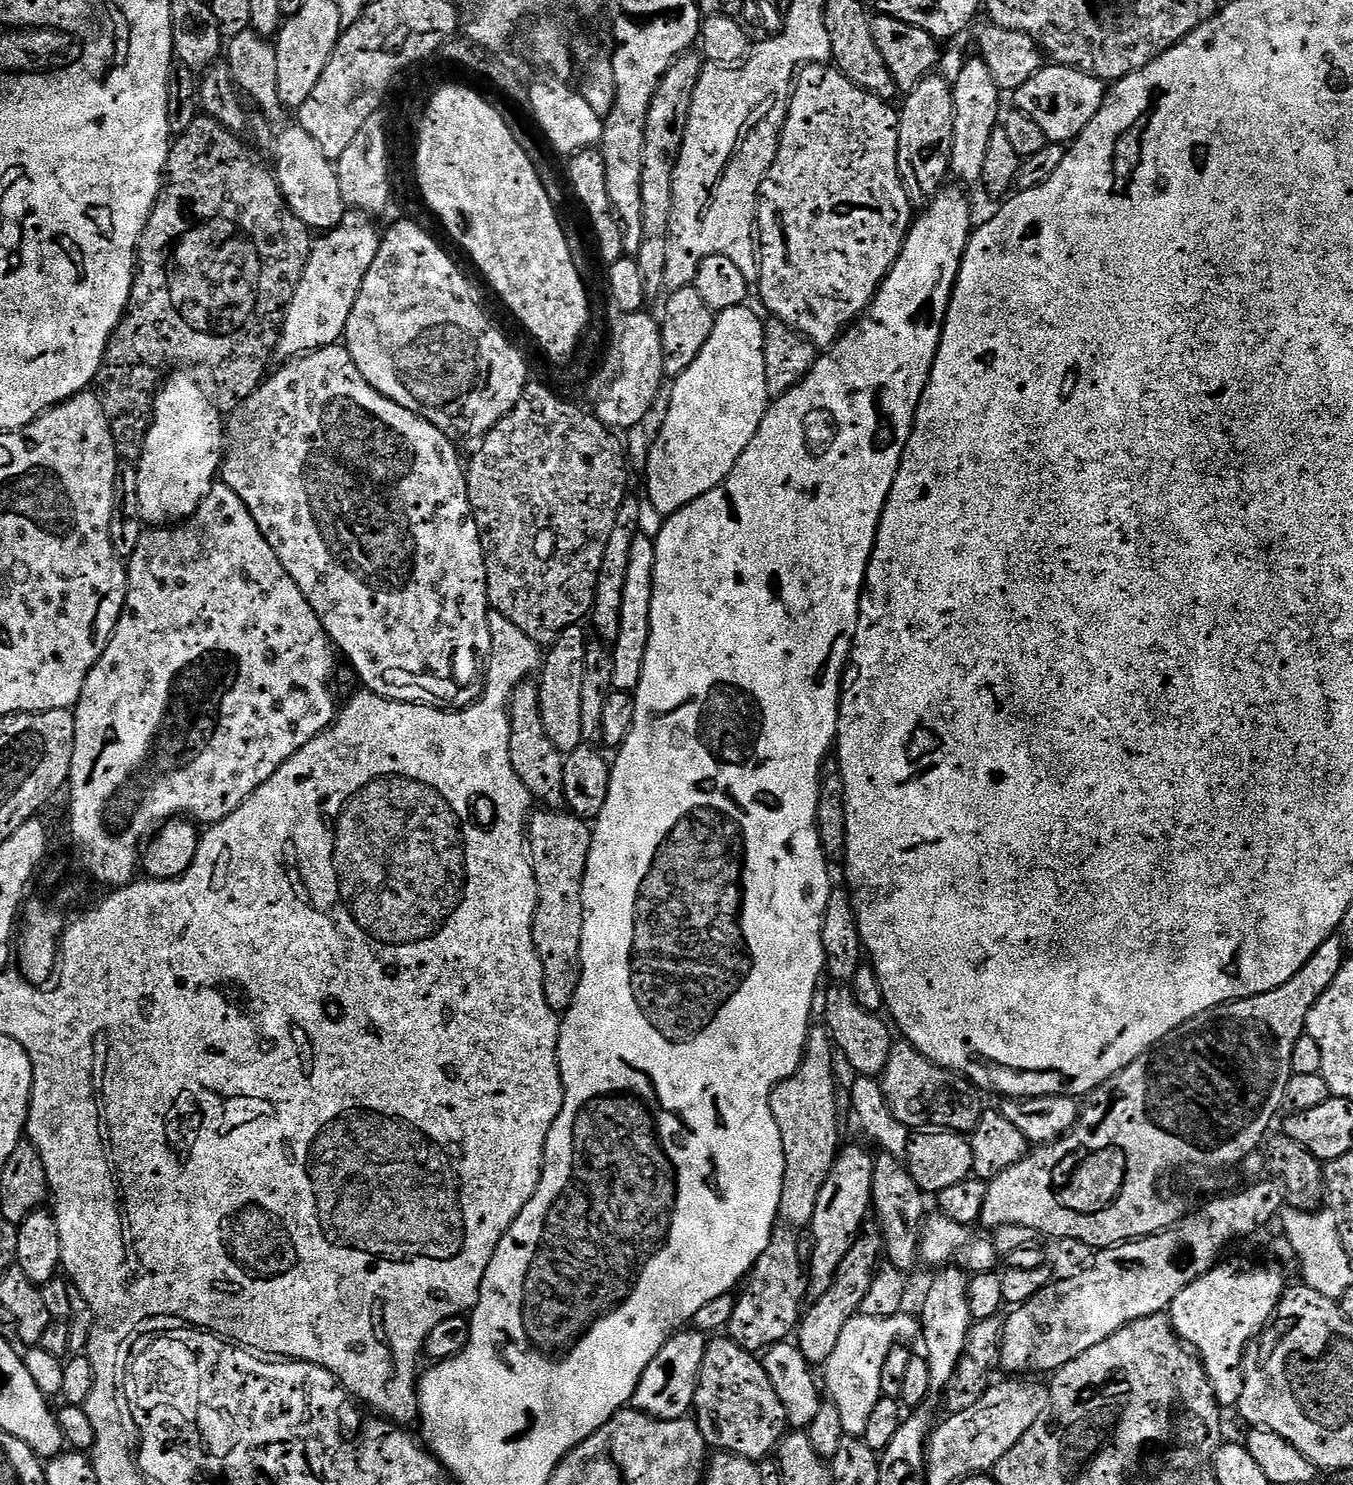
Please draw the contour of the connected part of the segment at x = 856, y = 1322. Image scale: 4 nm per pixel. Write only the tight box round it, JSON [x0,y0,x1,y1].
[822,1311,922,1438]

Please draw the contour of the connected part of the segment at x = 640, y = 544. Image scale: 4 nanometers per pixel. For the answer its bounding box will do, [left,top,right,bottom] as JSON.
[612,534,656,693]

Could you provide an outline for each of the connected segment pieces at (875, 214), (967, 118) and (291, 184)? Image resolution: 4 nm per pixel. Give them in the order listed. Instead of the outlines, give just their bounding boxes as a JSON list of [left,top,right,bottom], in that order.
[[756,63,914,350],[950,58,1002,184],[274,124,348,232]]

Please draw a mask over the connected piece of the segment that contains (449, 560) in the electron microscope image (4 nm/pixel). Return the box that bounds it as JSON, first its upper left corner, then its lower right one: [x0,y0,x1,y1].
[222,342,492,710]

